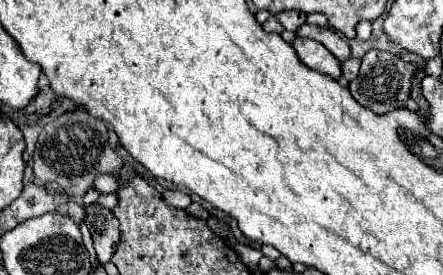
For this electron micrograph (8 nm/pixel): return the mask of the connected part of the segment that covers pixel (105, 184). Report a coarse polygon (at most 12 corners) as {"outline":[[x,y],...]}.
{"outline":[[99,175],[93,187],[99,193],[115,193],[119,181],[115,175]]}

